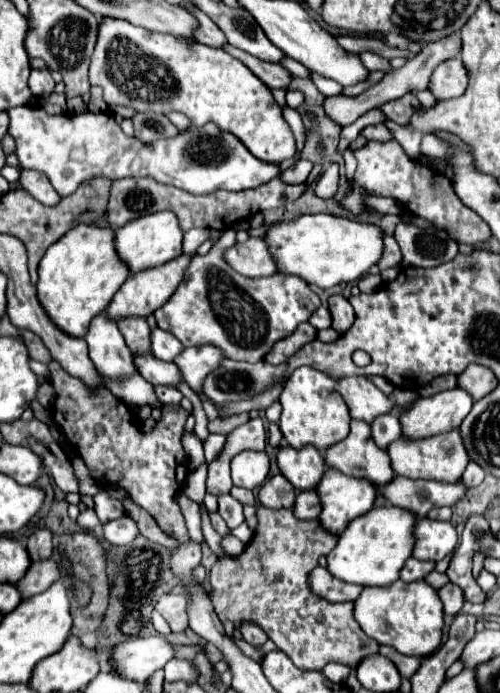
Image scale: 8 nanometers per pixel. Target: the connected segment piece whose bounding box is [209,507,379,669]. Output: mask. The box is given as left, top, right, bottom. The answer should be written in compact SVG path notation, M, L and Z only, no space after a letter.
M257 509L257 531L253 533L253 539L245 545L245 549L239 555L233 557L219 557L213 565L209 577L211 577L211 601L213 609L219 617L219 621L225 625L227 621L233 623L235 629L239 629L245 621L259 625L267 637L277 645L279 651L289 655L289 659L299 669L323 669L327 663L343 663L351 669L357 667L357 663L379 651L379 643L361 631L353 617L353 603L331 603L323 597L317 597L307 583L309 573L319 565L319 557L333 551L337 545L337 535L327 533L319 521L301 521L295 517L293 509Z

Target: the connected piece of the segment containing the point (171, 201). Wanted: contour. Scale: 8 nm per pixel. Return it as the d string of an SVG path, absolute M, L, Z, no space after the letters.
M279 177L271 179L265 185L259 185L257 189L247 189L239 193L231 191L217 191L217 193L207 193L207 195L191 195L187 191L181 191L171 185L161 185L153 179L119 179L113 181L111 185L111 195L109 195L109 205L105 213L109 211L109 223L113 227L123 227L127 221L133 221L137 217L155 213L155 211L173 211L179 217L179 223L183 231L189 231L193 227L207 227L207 229L229 229L235 225L235 221L247 219L259 211L265 209L275 209L281 207L289 201L299 199L307 191L307 183L303 185L285 185Z

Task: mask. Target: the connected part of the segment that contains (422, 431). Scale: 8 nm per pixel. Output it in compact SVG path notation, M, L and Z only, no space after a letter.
M455 387L417 399L411 409L401 415L401 425L407 437L433 437L459 427L471 407L473 397L465 389Z

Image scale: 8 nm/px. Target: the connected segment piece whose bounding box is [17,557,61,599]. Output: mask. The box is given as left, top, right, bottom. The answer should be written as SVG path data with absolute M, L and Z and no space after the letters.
M45 559L45 561L37 561L29 567L29 571L25 573L25 577L17 583L23 599L33 597L41 591L45 591L49 585L53 585L57 579L61 579L61 575L53 575L53 559Z

